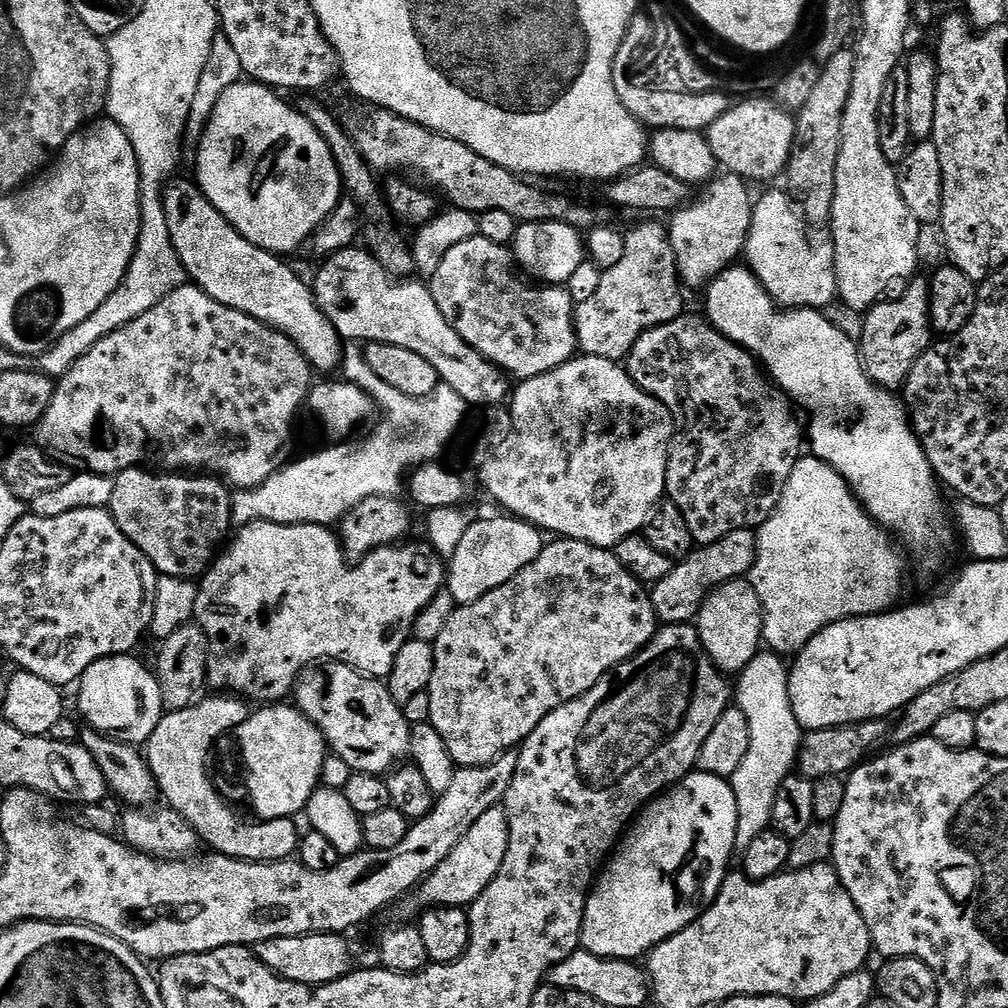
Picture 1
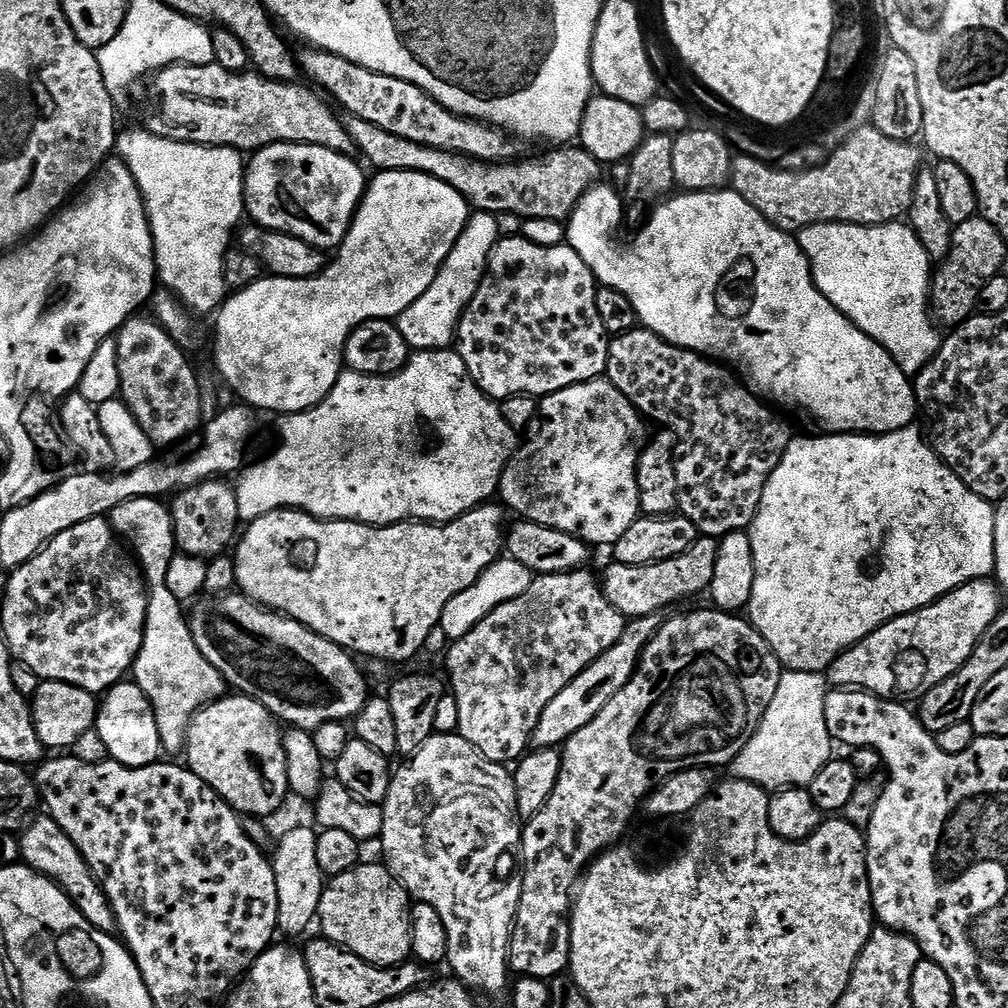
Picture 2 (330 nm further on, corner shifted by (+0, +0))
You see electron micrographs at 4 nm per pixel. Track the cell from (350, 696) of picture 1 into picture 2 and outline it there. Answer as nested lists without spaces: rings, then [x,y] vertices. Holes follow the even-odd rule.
[[[239,591],[208,594],[203,598],[191,605],[188,625],[198,650],[202,650],[206,662],[210,662],[210,666],[224,676],[225,685],[232,687],[233,684],[237,693],[262,702],[262,706],[266,706],[277,721],[294,728],[315,730],[326,722],[355,721],[368,700],[370,689],[359,666],[355,664],[357,661],[353,653],[302,626],[302,622],[273,612],[271,608],[260,607]]]

